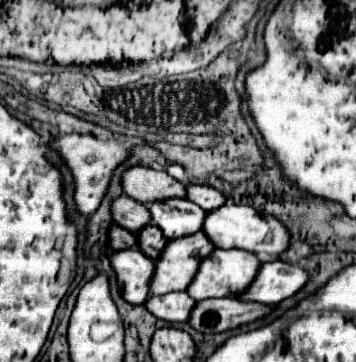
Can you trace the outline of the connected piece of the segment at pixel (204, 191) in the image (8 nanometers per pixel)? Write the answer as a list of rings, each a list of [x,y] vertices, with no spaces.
[[[187,185],[187,199],[203,207],[205,211],[215,211],[215,207],[227,201],[227,197],[221,191],[209,185]]]

